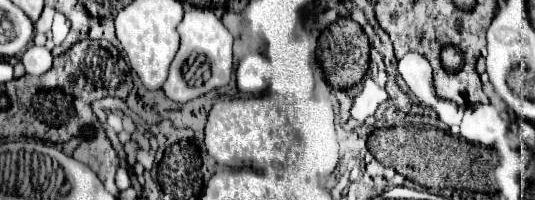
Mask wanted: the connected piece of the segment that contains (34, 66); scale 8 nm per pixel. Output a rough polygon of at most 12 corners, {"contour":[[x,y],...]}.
{"contour":[[30,44],[22,56],[26,72],[42,76],[52,68],[52,54]]}

